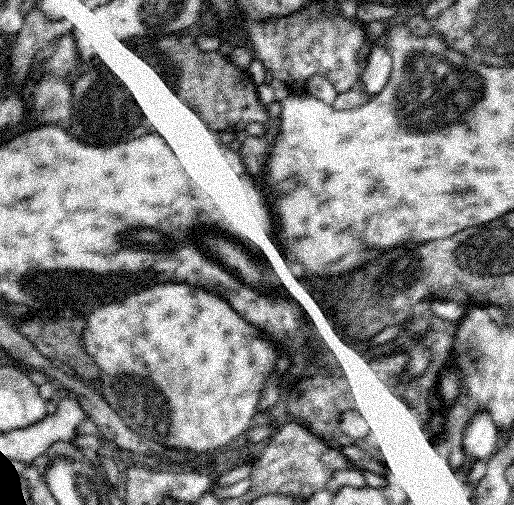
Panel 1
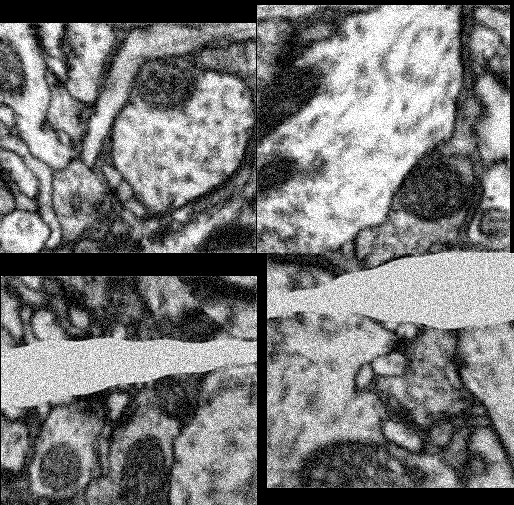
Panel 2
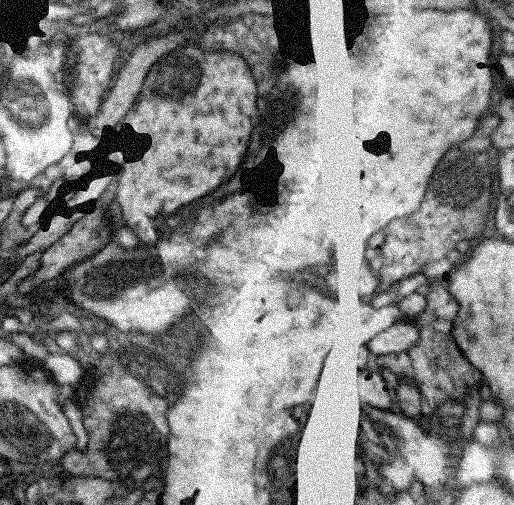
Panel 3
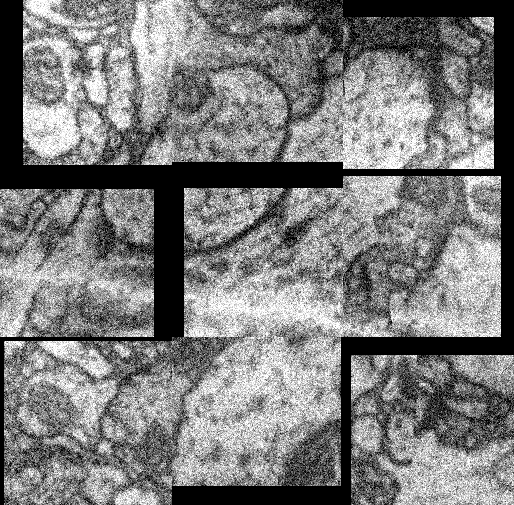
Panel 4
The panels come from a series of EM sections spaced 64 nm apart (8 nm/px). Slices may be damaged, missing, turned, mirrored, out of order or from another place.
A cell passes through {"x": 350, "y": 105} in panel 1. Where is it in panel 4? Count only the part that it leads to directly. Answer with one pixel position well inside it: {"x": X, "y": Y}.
{"x": 368, "y": 405}

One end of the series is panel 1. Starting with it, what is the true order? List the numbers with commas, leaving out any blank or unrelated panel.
1, 2, 3, 4

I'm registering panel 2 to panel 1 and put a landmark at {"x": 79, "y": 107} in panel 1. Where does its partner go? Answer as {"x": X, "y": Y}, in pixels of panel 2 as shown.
{"x": 455, "y": 164}

